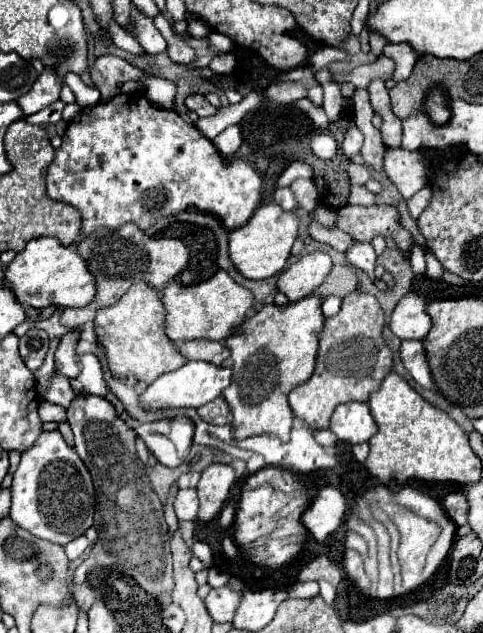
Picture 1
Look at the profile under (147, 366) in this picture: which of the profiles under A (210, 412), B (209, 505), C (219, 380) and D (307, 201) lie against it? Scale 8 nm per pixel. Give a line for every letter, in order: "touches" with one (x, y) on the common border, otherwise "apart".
A: apart
B: apart
C: touches (166, 372)
D: apart

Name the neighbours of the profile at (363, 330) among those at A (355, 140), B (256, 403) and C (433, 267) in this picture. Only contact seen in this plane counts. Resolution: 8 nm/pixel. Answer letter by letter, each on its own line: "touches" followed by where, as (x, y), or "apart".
A: apart
B: touches (312, 372)
C: apart

